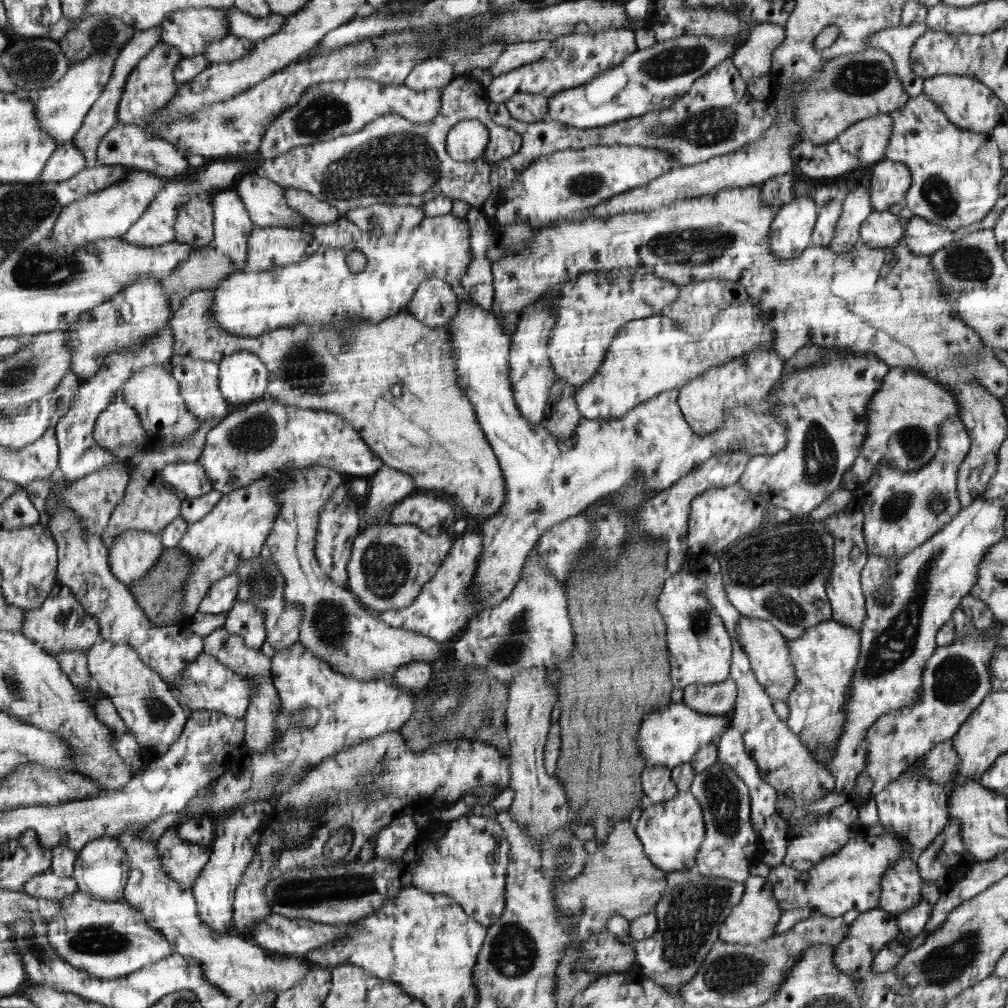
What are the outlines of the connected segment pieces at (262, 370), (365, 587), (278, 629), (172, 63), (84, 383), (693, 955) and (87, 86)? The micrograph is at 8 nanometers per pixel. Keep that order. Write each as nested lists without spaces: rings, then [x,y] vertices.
[[[236,352],[219,363],[219,390],[229,404],[252,403],[266,392],[268,372],[258,355]]]
[[[392,523],[386,524],[368,524],[364,526],[364,528],[359,529],[359,536],[355,538],[355,542],[353,544],[353,548],[351,550],[351,560],[347,562],[347,573],[349,577],[347,578],[346,587],[355,595],[358,601],[371,612],[382,612],[392,609],[403,609],[407,606],[410,606],[415,598],[419,596],[422,592],[422,588],[427,584],[428,581],[431,580],[439,572],[439,567],[443,564],[448,556],[448,550],[450,550],[450,546],[455,544],[454,536],[449,532],[448,534],[442,533],[439,536],[429,535],[427,532],[423,531],[420,527],[416,525],[395,525]]]
[[[261,555],[249,558],[239,564],[235,573],[240,577],[238,599],[255,604],[265,614],[267,627],[267,641],[261,652],[268,658],[274,658],[277,652],[299,642],[299,622],[302,615],[299,606],[294,602],[287,602],[283,595],[284,577],[271,560],[264,560]]]
[[[158,41],[158,44],[148,51],[148,54],[138,62],[134,70],[128,75],[118,103],[118,123],[144,125],[152,113],[167,106],[167,103],[173,100],[180,87],[180,84],[175,81],[175,68],[182,57],[175,46],[164,41]]]
[[[172,311],[172,317],[169,318],[168,323],[159,332],[151,334],[145,342],[141,342],[137,346],[129,346],[128,349],[124,349],[120,353],[111,353],[107,357],[106,365],[102,367],[99,373],[94,377],[79,380],[79,393],[76,394],[71,403],[71,409],[64,417],[60,418],[59,423],[55,426],[57,445],[59,446],[58,469],[63,478],[70,483],[88,477],[90,473],[95,473],[116,461],[116,456],[111,451],[101,447],[95,441],[95,423],[98,421],[99,415],[106,410],[106,407],[111,405],[112,400],[118,398],[123,386],[131,380],[134,374],[148,366],[162,366],[175,353],[174,327],[171,326],[173,318],[174,311]]]
[[[690,870],[674,871],[667,874],[666,888],[664,888],[663,898],[657,903],[655,914],[658,916],[661,927],[654,937],[635,941],[628,936],[628,920],[620,915],[614,915],[607,920],[607,928],[615,934],[622,944],[633,946],[635,952],[635,964],[642,970],[644,977],[649,977],[662,987],[671,986],[671,990],[677,993],[684,983],[692,981],[698,975],[698,970],[712,945],[719,939],[719,930],[727,920],[731,911],[740,903],[744,886],[734,881],[724,878],[708,877]]]
[[[119,52],[99,54],[70,65],[66,74],[58,82],[43,90],[38,98],[34,98],[36,102],[36,119],[39,117],[41,128],[47,130],[47,134],[51,134],[58,144],[73,141],[75,134],[82,128],[92,105],[99,100],[103,90],[108,86],[118,56]]]

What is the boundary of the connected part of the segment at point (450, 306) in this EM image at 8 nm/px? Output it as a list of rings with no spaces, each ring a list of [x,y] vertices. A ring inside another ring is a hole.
[[[429,277],[419,285],[406,312],[412,313],[420,322],[436,328],[449,324],[458,309],[459,302],[450,283],[441,278]]]

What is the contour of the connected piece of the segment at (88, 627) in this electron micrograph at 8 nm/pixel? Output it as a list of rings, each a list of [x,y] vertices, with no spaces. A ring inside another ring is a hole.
[[[57,584],[40,608],[24,610],[26,617],[20,633],[54,655],[60,651],[88,652],[89,648],[99,642],[99,624],[96,618],[84,612],[83,606],[74,598],[71,590]]]

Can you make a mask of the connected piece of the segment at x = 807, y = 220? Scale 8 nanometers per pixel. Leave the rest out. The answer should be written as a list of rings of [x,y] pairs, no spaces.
[[[795,195],[790,203],[777,210],[769,232],[770,248],[774,256],[796,258],[810,248],[818,208],[810,195]]]

